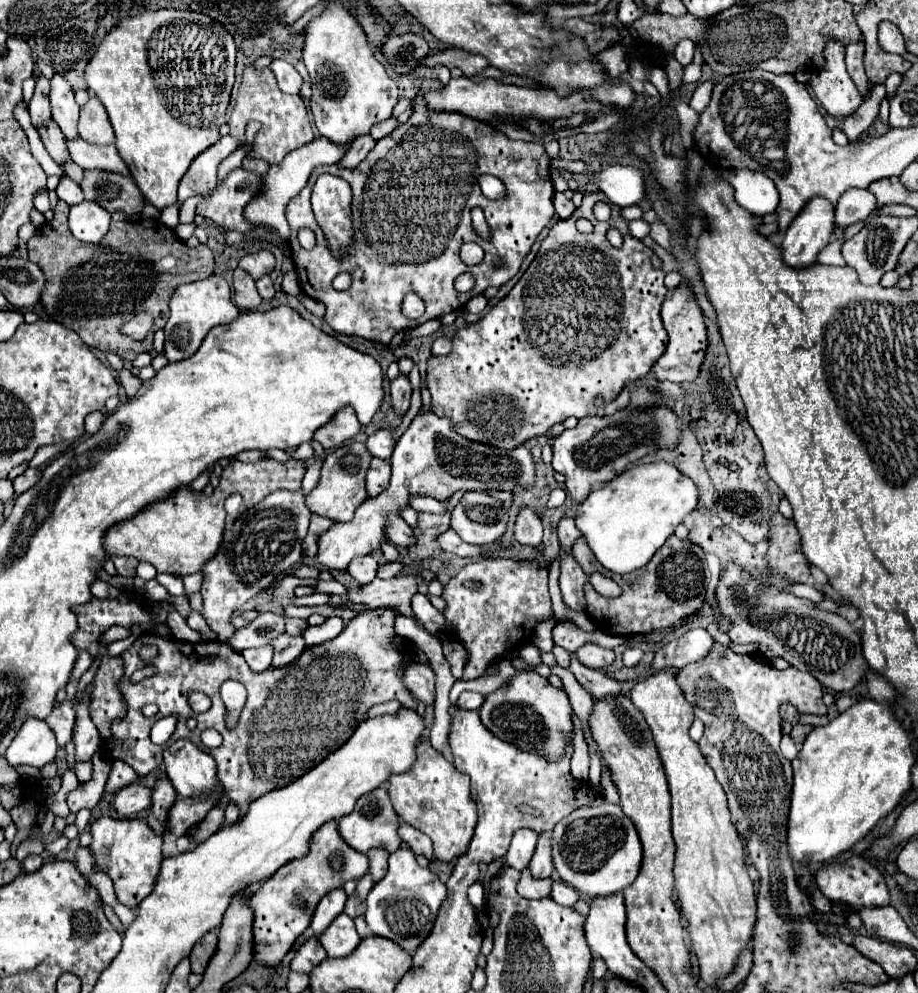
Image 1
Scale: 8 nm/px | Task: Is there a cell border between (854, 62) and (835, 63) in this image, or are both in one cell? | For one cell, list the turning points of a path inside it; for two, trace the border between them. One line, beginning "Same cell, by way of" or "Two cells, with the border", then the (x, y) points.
Two cells, with the border (846, 48), (845, 55), (847, 71), (849, 72), (851, 79), (853, 79), (854, 84), (857, 86), (858, 92), (864, 98)

